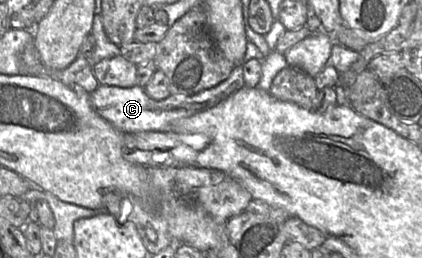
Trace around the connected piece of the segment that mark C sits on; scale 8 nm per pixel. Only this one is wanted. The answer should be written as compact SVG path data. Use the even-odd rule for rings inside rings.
M236 65L225 81L192 96L171 94L168 98L157 101L139 85L130 88L99 85L91 94L90 101L99 115L122 133L133 134L149 130L169 131L170 126L176 121L218 105L245 86L243 67Z

